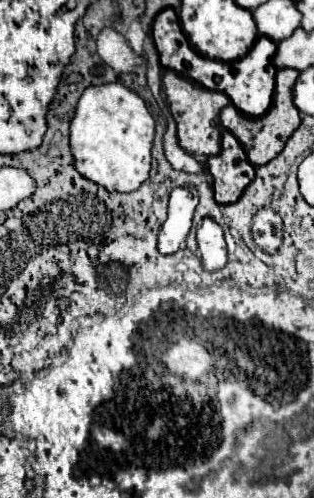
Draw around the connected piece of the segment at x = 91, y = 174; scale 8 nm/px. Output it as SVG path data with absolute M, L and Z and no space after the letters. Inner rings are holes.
M120 82L90 86L84 90L70 124L70 146L76 168L82 176L110 192L134 192L148 178L154 132L156 120L136 92Z

